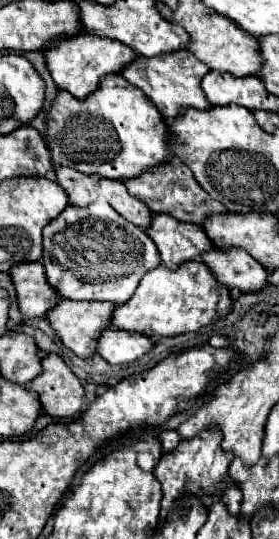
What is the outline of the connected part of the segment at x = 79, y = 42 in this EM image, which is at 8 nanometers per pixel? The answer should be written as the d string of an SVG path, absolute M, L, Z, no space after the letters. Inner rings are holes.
M81 30L81 34L75 34L73 38L61 38L61 42L53 42L49 50L43 50L43 56L55 84L81 100L97 88L103 76L119 74L123 66L135 58L135 52L129 50L129 46L121 46L121 42L113 42L111 38L97 38L97 34Z

